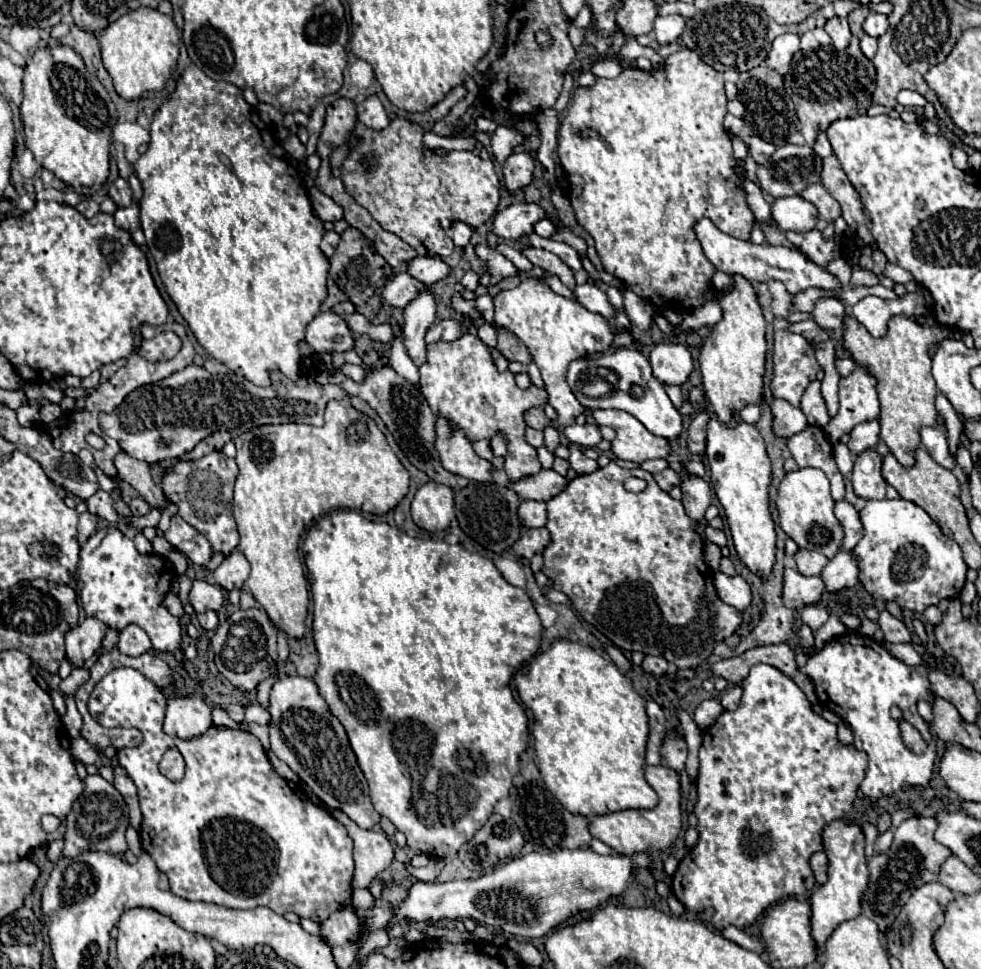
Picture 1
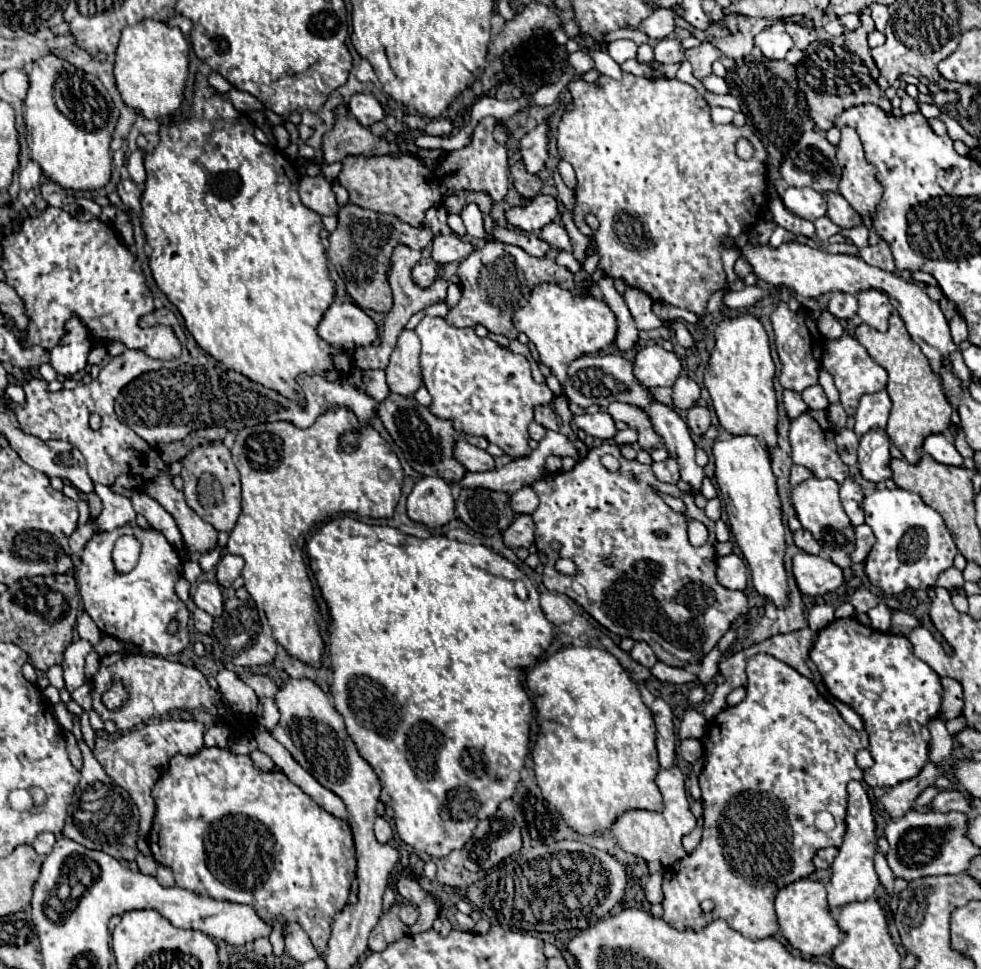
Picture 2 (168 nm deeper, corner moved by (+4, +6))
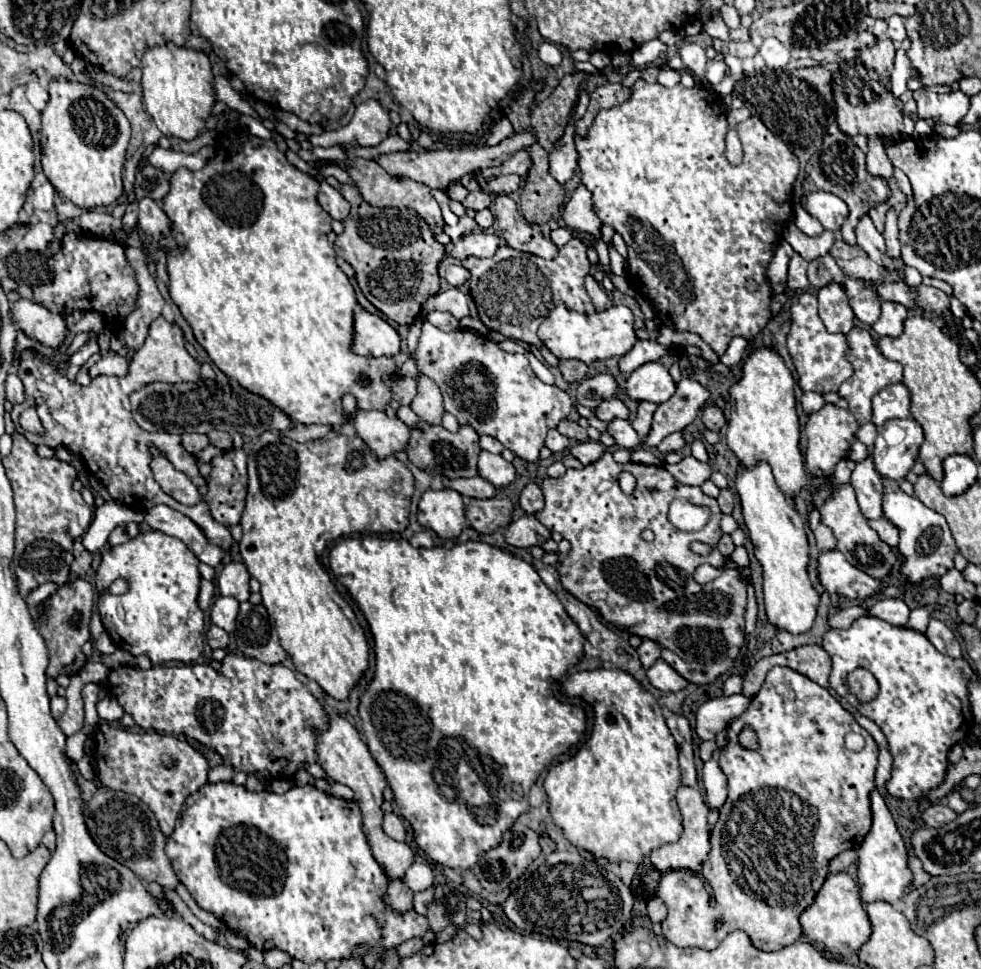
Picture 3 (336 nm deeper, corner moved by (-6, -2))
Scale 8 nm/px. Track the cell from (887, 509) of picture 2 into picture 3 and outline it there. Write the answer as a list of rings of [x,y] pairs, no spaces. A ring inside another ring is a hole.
[[[904,492],[884,494],[882,510],[884,510],[884,518],[890,520],[900,530],[898,552],[902,556],[902,566],[900,566],[902,586],[916,586],[926,578],[942,578],[946,570],[954,568],[954,556],[958,548],[942,514],[930,510],[918,498],[908,496]],[[914,544],[916,544],[916,554],[914,554]]]

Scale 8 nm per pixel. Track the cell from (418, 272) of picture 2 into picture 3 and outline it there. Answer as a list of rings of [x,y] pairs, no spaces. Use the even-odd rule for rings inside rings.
[[[454,264],[446,270],[444,274],[444,280],[450,284],[450,286],[462,286],[466,280],[468,280],[468,270],[464,270],[464,266],[460,264]]]

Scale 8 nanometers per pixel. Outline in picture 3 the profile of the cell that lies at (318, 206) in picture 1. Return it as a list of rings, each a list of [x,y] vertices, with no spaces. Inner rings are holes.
[[[322,182],[320,184],[320,190],[318,190],[318,196],[316,196],[318,204],[334,218],[334,220],[346,220],[348,218],[348,212],[350,212],[350,206],[348,202],[344,200],[344,196],[334,190],[328,182]]]

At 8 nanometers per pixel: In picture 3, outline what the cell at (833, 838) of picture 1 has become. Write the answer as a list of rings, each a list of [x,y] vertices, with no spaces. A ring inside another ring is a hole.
[[[872,790],[872,794],[870,794],[870,808],[872,808],[872,828],[870,828],[868,836],[864,838],[864,842],[860,844],[860,848],[856,850],[858,852],[856,882],[860,886],[860,898],[864,902],[884,900],[888,904],[896,904],[912,880],[912,872],[906,868],[908,852],[906,852],[904,840],[894,824],[894,818],[888,812],[878,790]]]

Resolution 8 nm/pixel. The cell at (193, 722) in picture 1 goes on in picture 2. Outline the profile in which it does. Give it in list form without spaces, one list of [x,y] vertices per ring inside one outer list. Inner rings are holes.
[[[164,720],[162,724],[150,724],[150,726],[144,726],[142,730],[132,730],[116,738],[106,736],[106,734],[104,736],[96,734],[96,746],[92,754],[102,764],[104,772],[118,786],[122,786],[136,802],[140,810],[140,834],[142,836],[150,832],[150,826],[156,814],[152,786],[158,782],[162,772],[168,768],[170,758],[174,758],[176,754],[184,754],[188,758],[198,754],[204,742],[202,738],[204,738],[204,726],[196,720]]]

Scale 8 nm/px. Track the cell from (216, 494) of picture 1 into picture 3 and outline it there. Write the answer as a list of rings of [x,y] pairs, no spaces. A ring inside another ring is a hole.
[[[226,450],[212,458],[212,472],[208,476],[208,494],[204,496],[210,514],[222,526],[240,524],[246,504],[246,452]]]

